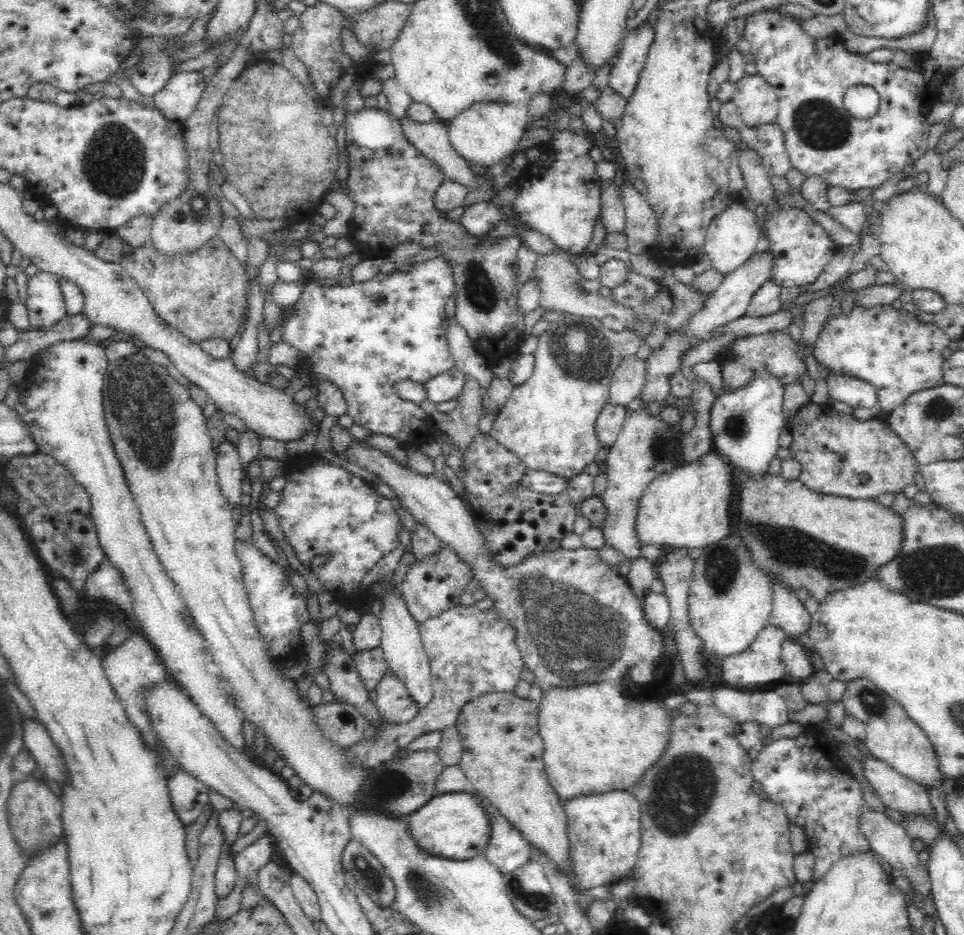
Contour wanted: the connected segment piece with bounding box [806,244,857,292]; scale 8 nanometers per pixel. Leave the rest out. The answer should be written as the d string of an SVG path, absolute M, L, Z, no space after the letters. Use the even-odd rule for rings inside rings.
M855 244L851 246L842 246L838 252L834 255L834 258L824 267L824 270L820 273L820 276L811 283L806 289L806 292L810 290L825 291L839 281L843 282L849 274L850 266L854 262L854 256L857 253L857 246Z

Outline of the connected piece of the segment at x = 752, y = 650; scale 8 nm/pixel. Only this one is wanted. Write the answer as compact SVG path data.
M774 621L769 622L744 652L722 659L722 680L725 680L727 686L741 690L748 686L762 686L766 682L783 683L788 674L786 665L780 660L781 646L787 638L785 632Z

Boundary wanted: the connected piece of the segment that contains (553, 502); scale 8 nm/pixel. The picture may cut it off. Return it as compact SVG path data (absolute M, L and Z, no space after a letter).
M479 432L472 446L464 452L462 460L466 472L460 480L466 488L465 498L474 507L474 523L483 534L491 557L500 566L514 566L522 558L544 552L551 542L572 533L578 513L567 493L538 494L521 486L526 466L490 434Z

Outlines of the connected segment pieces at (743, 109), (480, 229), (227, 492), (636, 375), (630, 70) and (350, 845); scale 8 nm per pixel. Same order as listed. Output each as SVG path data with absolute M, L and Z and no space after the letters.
M758 73L744 74L735 82L731 101L736 104L743 124L748 126L774 122L778 113L778 95Z
M478 201L464 208L460 224L466 229L466 233L480 237L494 228L500 218L501 211L492 202Z
M226 439L216 457L219 486L229 506L242 509L242 487L245 476L238 450Z
M635 355L623 358L611 376L608 403L628 408L628 404L641 394L646 377L644 361Z
M639 26L628 33L624 48L615 58L609 74L609 87L627 101L634 96L648 50L654 41L653 26Z
M351 838L342 850L340 863L344 872L350 872L374 902L384 907L391 906L396 894L394 881L386 874L384 865L368 849Z

